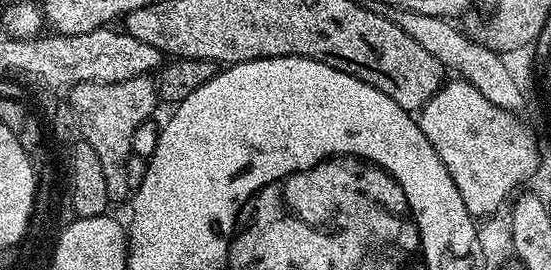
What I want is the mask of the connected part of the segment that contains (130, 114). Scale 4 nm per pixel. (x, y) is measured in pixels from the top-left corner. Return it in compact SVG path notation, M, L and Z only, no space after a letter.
M141 74L132 80L116 84L107 82L81 82L69 87L68 105L78 121L81 141L87 142L100 159L100 169L104 171L104 184L108 184L111 203L117 204L131 197L130 162L132 163L132 132L140 124L151 121L153 112L160 106L158 87L153 77Z

